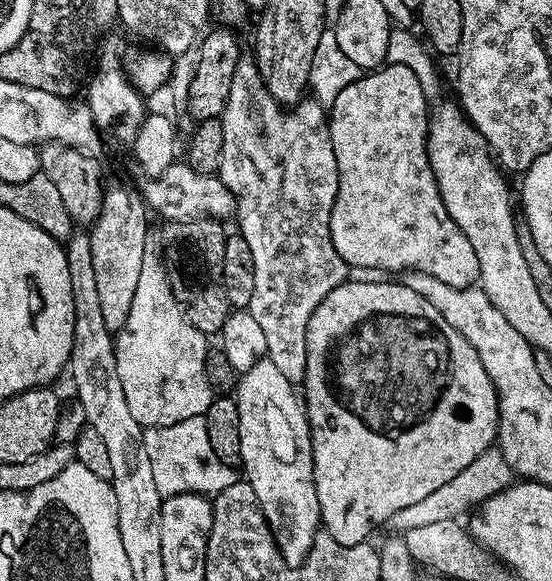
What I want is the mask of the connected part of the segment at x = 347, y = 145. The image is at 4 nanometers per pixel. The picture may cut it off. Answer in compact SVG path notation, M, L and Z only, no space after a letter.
M387 63L365 72L350 87L342 87L342 92L338 94L338 99L330 106L330 116L328 119L328 130L330 139L334 147L334 155L338 163L340 178L338 179L338 195L330 215L330 235L334 243L334 251L349 265L360 269L400 269L399 271L411 271L413 273L425 273L434 275L434 279L446 283L450 287L459 289L473 288L480 280L480 268L478 267L478 255L474 255L474 247L470 247L470 239L462 235L458 223L450 219L446 207L442 203L442 195L438 191L438 183L434 179L434 171L428 162L428 123L430 120L430 103L422 91L422 86L418 84L418 75L410 71L410 67L401 65L389 65Z

